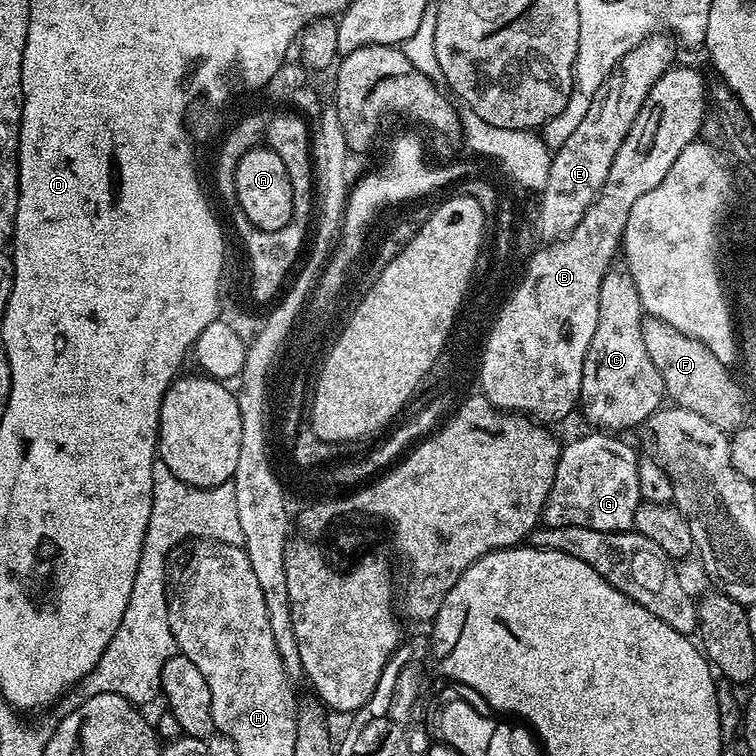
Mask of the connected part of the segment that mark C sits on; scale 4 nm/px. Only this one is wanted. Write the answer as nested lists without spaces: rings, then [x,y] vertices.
[[[624,262],[612,263],[606,270],[606,278],[602,278],[602,290],[598,290],[598,326],[594,330],[594,338],[590,338],[590,350],[586,350],[582,366],[579,407],[582,412],[584,408],[584,416],[592,423],[593,429],[620,434],[623,428],[636,428],[639,424],[641,427],[665,403],[662,374],[658,374],[658,366],[650,362],[650,354],[646,352],[646,338],[642,336],[645,319],[644,303],[640,301],[638,286],[634,286],[634,274]]]

